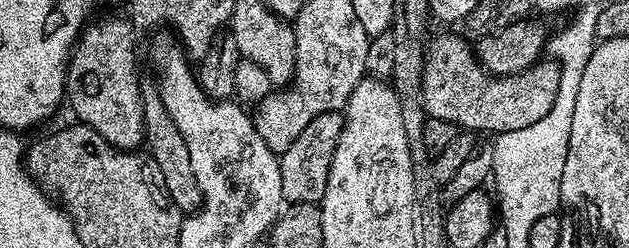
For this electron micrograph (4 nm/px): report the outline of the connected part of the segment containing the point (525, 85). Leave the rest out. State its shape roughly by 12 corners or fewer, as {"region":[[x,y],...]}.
{"region":[[471,43],[425,47],[427,118],[497,136],[554,107],[562,72],[540,60],[491,76]]}

